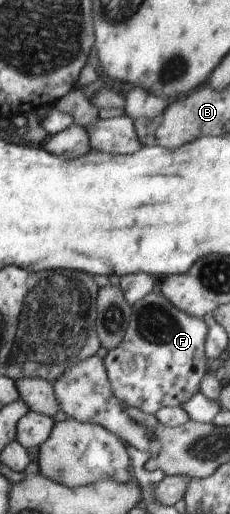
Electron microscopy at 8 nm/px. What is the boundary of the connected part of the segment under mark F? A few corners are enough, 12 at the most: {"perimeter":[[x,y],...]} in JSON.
{"perimeter":[[162,293],[102,360],[144,414],[200,392],[210,327]]}

